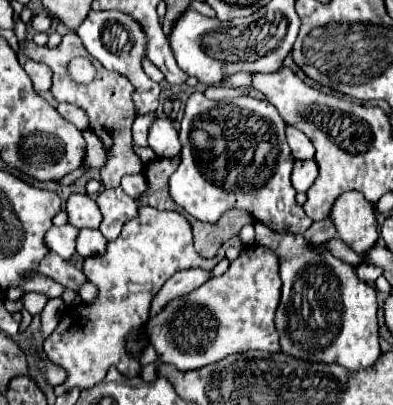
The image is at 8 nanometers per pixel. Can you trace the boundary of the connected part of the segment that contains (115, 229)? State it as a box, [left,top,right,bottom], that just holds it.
[97,187,137,241]

